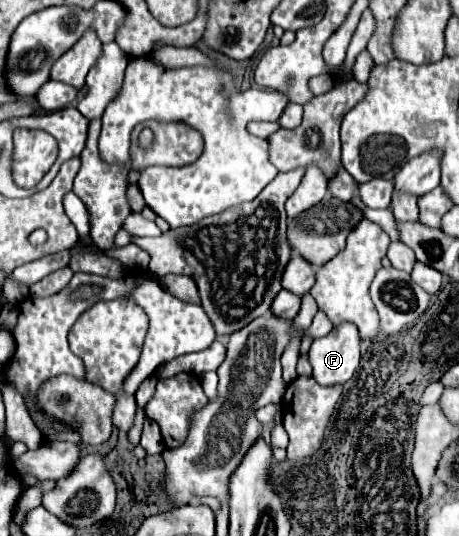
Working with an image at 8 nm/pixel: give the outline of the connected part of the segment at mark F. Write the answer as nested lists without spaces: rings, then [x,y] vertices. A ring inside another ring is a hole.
[[[343,323],[329,335],[313,339],[309,349],[313,379],[323,387],[347,383],[359,367],[359,343],[353,323]]]

